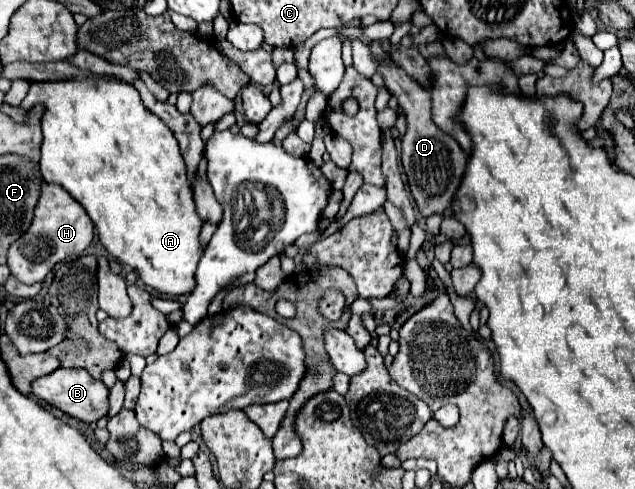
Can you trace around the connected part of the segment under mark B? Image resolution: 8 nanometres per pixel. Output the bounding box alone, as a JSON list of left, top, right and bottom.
[32,368,108,424]

